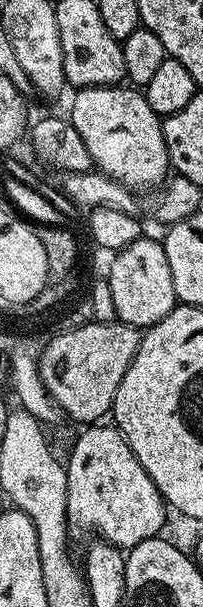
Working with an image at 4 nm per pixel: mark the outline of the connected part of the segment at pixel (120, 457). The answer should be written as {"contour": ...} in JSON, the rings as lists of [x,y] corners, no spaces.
{"contour":[[[88,425],[76,439],[72,452],[66,458],[66,514],[68,514],[69,532],[93,531],[93,536],[103,542],[113,543],[121,549],[131,549],[147,539],[155,539],[164,527],[166,504],[160,491],[150,481],[150,473],[142,469],[142,461],[134,457],[134,449],[124,439],[124,434],[115,426]]]}

